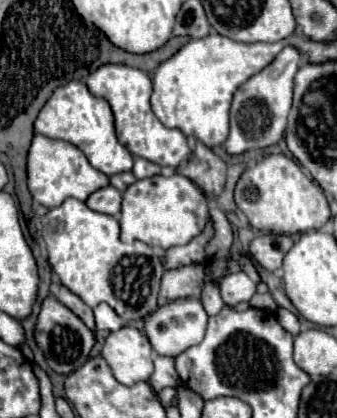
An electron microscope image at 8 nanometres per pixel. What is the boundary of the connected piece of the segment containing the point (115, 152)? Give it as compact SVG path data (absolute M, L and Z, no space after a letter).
M69 82L53 92L53 96L41 108L41 114L35 120L35 132L75 144L87 156L89 164L107 176L129 172L133 168L131 152L121 146L115 136L113 112L109 102L93 96L83 82Z

